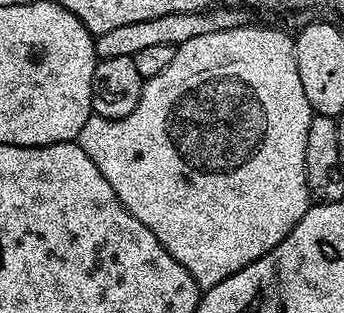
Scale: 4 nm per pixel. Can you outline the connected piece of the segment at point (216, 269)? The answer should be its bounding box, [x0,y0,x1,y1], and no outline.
[79,26,314,288]

